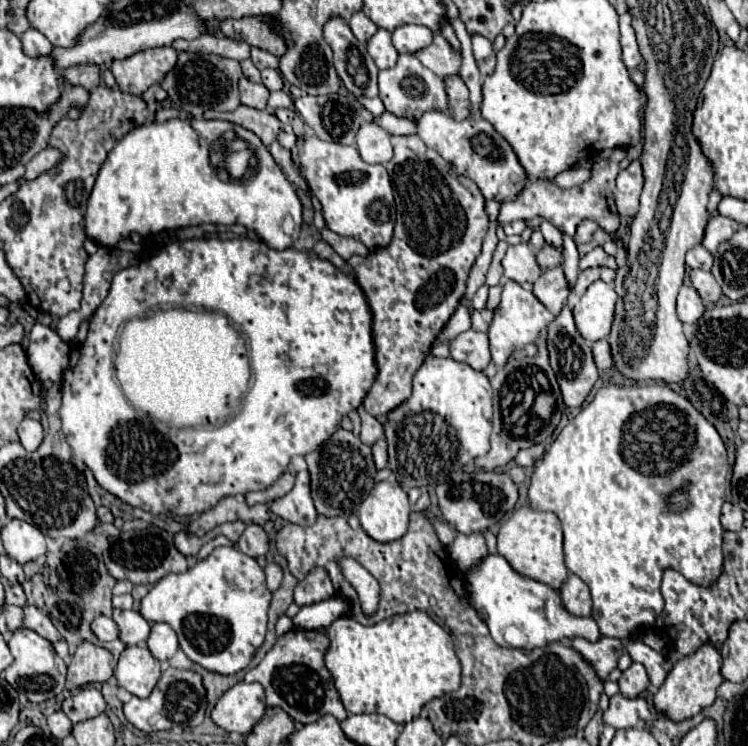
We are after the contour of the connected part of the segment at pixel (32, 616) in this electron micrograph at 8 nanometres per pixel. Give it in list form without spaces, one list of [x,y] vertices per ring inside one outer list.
[[[28,604],[24,606],[24,628],[34,630],[36,634],[44,636],[44,638],[50,640],[50,642],[54,642],[54,640],[60,638],[58,630],[56,630],[54,624],[50,622],[50,618],[48,618],[42,610],[38,610],[36,606],[28,606]]]

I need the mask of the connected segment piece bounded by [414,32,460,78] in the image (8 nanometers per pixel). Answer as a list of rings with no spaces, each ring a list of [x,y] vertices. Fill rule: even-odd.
[[[438,32],[434,34],[434,42],[424,50],[418,50],[414,56],[440,78],[452,76],[460,68],[460,54]]]

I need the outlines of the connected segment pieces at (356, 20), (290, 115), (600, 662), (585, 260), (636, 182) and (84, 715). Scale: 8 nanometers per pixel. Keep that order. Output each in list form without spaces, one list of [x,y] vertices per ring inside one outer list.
[[[364,12],[352,14],[352,18],[348,20],[348,26],[352,28],[354,36],[356,36],[360,42],[366,42],[366,40],[378,30],[378,26],[376,26]]]
[[[276,110],[276,116],[282,120],[282,122],[288,122],[296,134],[302,134],[304,132],[304,122],[298,118],[298,114],[294,110]]]
[[[602,636],[598,642],[574,638],[572,648],[594,668],[600,680],[608,678],[608,674],[616,668],[618,656],[622,654],[622,642],[618,638],[608,638],[608,636]]]
[[[600,246],[588,250],[588,252],[580,258],[580,270],[592,268],[592,266],[608,266],[608,268],[614,268],[614,270],[618,268],[618,266],[616,266],[616,260],[614,260],[610,254],[606,254]]]
[[[640,160],[630,162],[628,168],[620,170],[618,178],[616,178],[616,192],[614,192],[614,200],[616,200],[616,208],[620,216],[634,216],[640,208],[640,192],[642,192],[642,166]]]
[[[82,688],[70,698],[64,700],[62,712],[72,720],[72,722],[82,722],[88,718],[94,718],[102,714],[106,708],[106,702],[102,694],[96,688]]]

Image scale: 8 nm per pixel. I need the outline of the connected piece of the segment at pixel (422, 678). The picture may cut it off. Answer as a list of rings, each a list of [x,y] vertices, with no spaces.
[[[408,612],[406,616],[394,616],[372,626],[362,626],[354,618],[344,616],[332,622],[326,634],[330,638],[330,648],[324,658],[326,668],[334,676],[340,700],[350,714],[378,712],[388,716],[396,724],[406,724],[420,714],[426,702],[450,694],[460,686],[460,660],[454,652],[452,636],[426,612]]]

